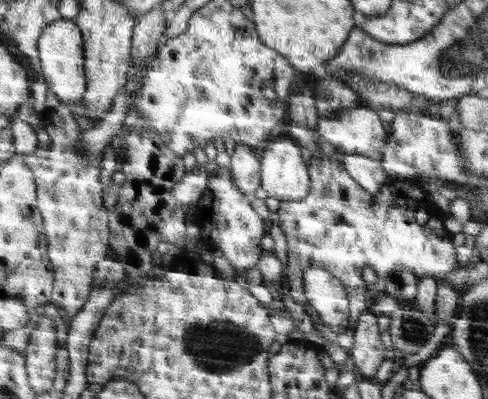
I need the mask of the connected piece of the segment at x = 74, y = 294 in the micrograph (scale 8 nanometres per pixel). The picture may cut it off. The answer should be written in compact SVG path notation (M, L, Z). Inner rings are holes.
M69 105L46 108L42 113L46 130L53 136L49 149L39 148L25 161L35 172L39 210L43 211L46 235L49 239L49 257L56 267L54 300L66 319L71 319L91 296L95 267L105 259L112 240L107 227L107 211L101 199L99 163L87 163L79 155L79 127L69 113Z

